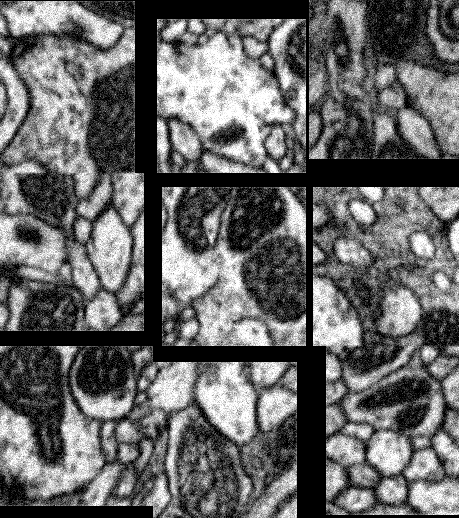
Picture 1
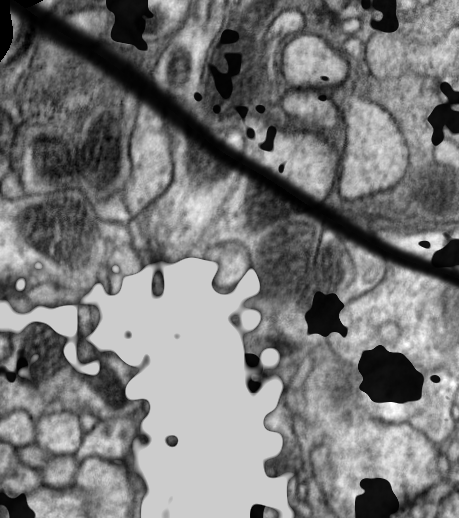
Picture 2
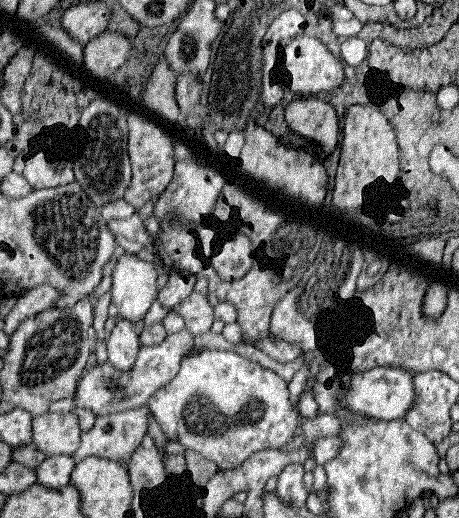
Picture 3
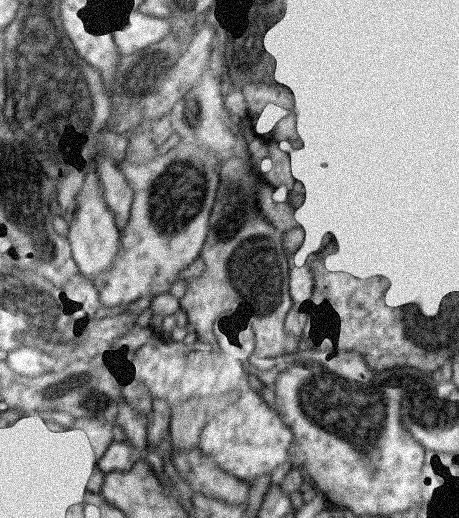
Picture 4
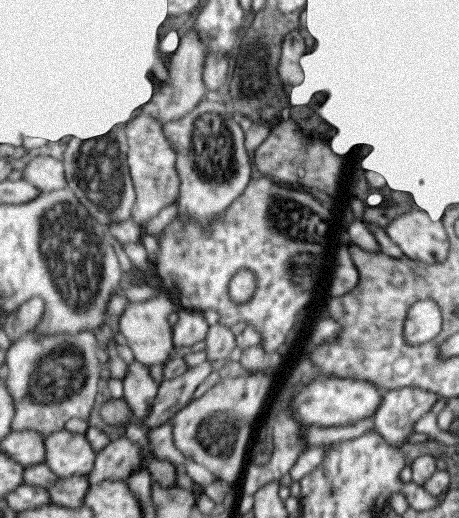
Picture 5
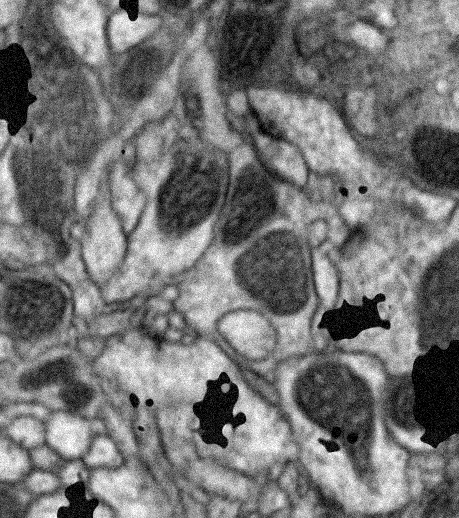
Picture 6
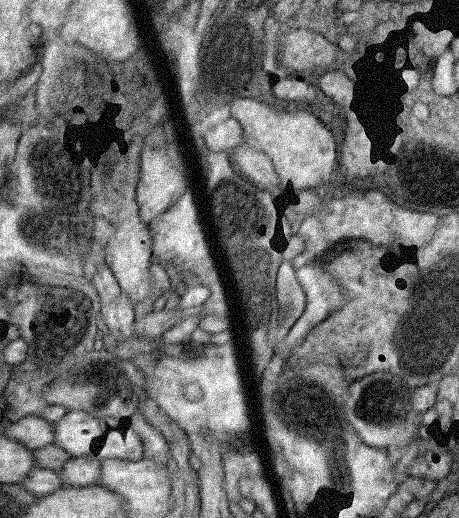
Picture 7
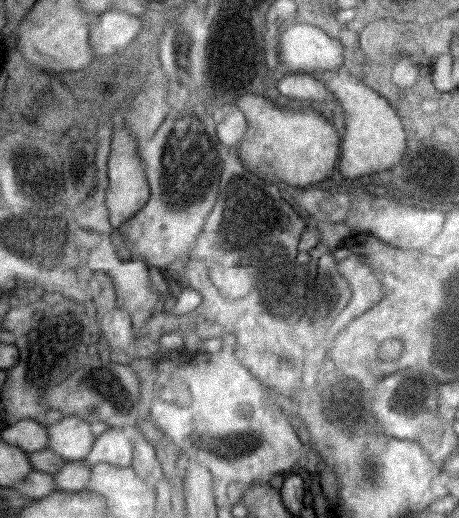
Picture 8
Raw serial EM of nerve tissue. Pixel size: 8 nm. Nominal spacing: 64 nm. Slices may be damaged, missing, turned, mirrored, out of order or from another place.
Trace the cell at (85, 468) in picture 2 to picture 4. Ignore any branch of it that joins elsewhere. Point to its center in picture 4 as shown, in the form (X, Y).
(154, 517)

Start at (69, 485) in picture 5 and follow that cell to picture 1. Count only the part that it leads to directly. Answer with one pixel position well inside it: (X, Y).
(392, 490)

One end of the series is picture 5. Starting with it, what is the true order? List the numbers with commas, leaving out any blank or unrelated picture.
5, 3, 2, 8, 7, 1, 6, 4

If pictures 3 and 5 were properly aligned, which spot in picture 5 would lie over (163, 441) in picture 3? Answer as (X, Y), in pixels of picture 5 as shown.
(176, 462)

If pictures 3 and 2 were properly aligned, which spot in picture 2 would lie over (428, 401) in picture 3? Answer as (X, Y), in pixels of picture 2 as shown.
(429, 401)

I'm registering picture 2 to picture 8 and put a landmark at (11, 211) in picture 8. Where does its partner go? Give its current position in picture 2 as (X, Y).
(29, 200)

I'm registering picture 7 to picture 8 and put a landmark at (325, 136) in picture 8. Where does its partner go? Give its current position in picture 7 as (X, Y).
(323, 140)

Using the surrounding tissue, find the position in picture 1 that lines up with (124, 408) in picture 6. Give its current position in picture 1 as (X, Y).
(456, 424)

